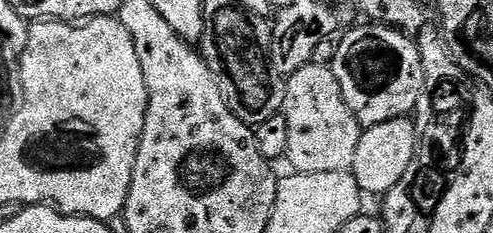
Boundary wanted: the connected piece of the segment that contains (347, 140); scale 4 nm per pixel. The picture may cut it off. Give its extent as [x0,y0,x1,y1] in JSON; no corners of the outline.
[283,63,363,172]

